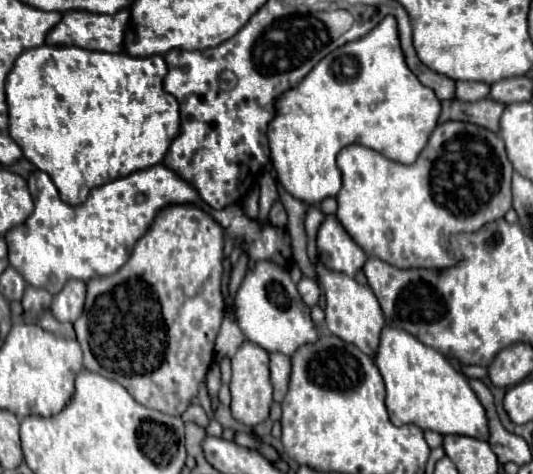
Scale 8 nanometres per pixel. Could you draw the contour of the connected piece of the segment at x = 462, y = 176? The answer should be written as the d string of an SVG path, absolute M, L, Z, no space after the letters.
M469 122L439 124L427 148L411 166L393 162L361 144L343 148L337 154L337 166L343 174L343 188L337 194L337 220L369 258L381 258L395 268L451 268L461 260L461 252L451 246L451 234L475 232L503 218L511 208L513 166L505 154L505 144L497 134Z

